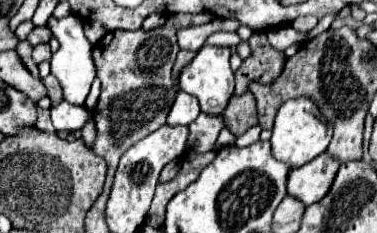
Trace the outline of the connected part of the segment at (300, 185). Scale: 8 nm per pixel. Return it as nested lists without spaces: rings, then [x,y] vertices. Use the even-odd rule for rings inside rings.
[[[326,152],[300,168],[292,168],[288,176],[288,194],[302,200],[306,206],[322,200],[330,190],[338,168],[340,162]]]

